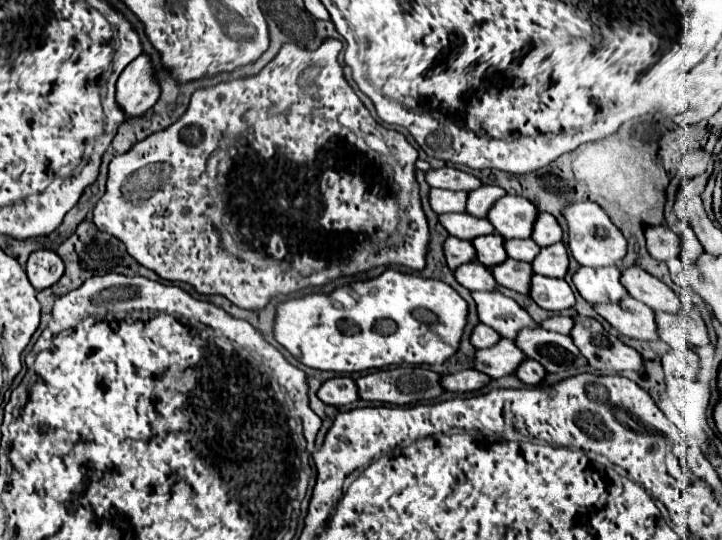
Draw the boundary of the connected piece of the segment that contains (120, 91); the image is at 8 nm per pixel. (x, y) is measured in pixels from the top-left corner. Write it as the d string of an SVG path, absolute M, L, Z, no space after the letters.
M147 55L133 59L117 79L115 101L125 117L143 117L157 101L159 87Z

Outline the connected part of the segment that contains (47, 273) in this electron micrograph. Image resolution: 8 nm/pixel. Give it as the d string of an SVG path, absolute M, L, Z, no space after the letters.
M39 249L39 251L33 251L29 255L25 271L27 271L29 283L37 291L41 291L41 289L47 289L47 287L55 285L61 279L63 261L61 261L61 257L55 251Z

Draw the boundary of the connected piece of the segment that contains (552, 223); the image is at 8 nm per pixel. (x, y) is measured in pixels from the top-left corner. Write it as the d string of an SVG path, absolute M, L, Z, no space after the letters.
M541 211L539 217L535 219L531 239L533 239L539 247L547 247L547 245L559 243L559 241L561 241L561 227L559 227L559 223L555 221L555 217Z

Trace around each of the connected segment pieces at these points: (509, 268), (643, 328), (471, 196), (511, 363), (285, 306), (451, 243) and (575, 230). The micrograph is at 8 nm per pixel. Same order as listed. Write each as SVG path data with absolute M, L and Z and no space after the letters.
M505 259L503 263L491 267L491 275L501 287L517 293L527 293L527 281L531 281L531 265Z
M623 297L617 303L601 303L593 305L593 309L621 335L631 337L631 339L643 339L643 341L655 341L659 339L655 333L655 317L653 311L633 299L633 297Z
M481 185L473 191L467 193L467 213L471 213L473 217L485 217L487 209L491 209L491 205L503 197L503 189L499 189L497 185Z
M501 339L493 347L477 349L475 361L471 367L493 377L493 379L497 379L497 377L513 375L515 365L519 365L519 361L523 361L523 359L525 359L523 353L519 353L519 349L515 349L511 339Z
M385 269L375 279L355 281L351 285L337 287L331 293L309 293L305 297L279 303L275 309L273 337L279 345L283 345L295 359L299 359L307 367L337 373L357 373L402 363L442 364L457 351L465 323L467 323L467 303L459 297L459 293L453 287L437 279L401 273L397 269Z
M447 237L447 241L443 243L443 251L445 251L449 269L455 269L455 267L475 259L475 249L471 247L471 241L463 241L457 237Z
M579 201L579 203L569 203L563 207L563 215L569 225L569 237L567 237L567 249L571 257L579 265L587 267L605 267L605 265L615 265L619 259L625 257L627 253L627 241L611 225L611 219L603 213L603 209L591 201Z

